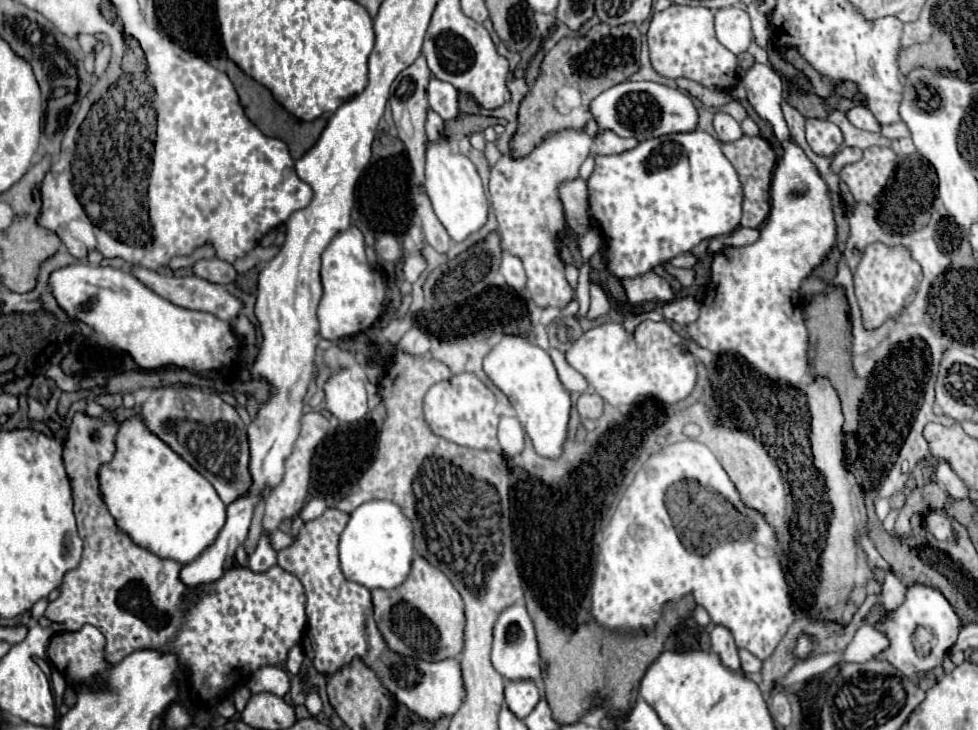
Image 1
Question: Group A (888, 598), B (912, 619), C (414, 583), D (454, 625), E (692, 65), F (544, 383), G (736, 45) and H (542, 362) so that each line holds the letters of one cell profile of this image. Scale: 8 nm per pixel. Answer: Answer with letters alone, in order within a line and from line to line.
A
B
C D
E
F H
G

